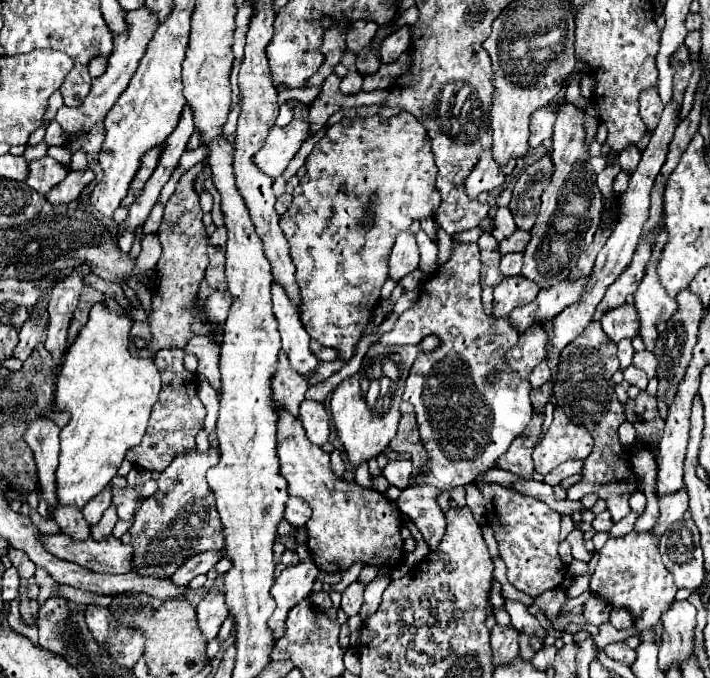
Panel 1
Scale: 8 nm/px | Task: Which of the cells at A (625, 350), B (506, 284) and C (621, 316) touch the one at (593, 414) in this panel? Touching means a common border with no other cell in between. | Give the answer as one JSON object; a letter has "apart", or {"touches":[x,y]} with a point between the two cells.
{"A":{"touches":[617,355]},"B":"apart","C":{"touches":[605,333]}}

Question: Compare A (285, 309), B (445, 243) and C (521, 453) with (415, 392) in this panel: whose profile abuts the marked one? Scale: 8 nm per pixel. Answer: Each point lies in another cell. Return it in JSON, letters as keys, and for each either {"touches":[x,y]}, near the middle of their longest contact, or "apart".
{"A":"apart","B":{"touches":[449,255]},"C":{"touches":[512,440]}}

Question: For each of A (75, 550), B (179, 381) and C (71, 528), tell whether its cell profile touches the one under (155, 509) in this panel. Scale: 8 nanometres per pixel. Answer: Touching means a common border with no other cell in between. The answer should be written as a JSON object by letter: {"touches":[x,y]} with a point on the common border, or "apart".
{"A":{"touches":[132,552]},"B":{"touches":[175,457]},"C":"apart"}

